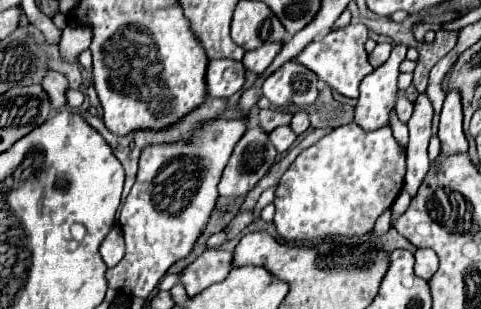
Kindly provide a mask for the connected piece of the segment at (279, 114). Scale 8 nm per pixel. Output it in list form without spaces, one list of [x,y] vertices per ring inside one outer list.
[[[260,110],[258,112],[258,126],[264,132],[272,132],[278,126],[290,124],[292,114],[290,112],[282,112],[282,110]]]

